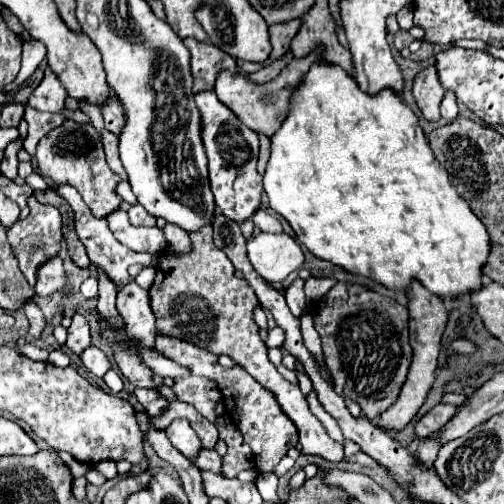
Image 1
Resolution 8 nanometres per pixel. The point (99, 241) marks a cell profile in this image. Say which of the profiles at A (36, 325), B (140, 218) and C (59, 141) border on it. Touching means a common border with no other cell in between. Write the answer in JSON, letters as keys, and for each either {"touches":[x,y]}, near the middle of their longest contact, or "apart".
{"A":"apart","B":"apart","C":{"touches":[79,194]}}

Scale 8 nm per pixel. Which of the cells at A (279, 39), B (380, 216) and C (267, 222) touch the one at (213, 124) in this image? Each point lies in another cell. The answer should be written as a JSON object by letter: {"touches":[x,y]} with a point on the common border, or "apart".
{"A":"apart","B":{"touches":[263,183]},"C":{"touches":[255,212]}}

